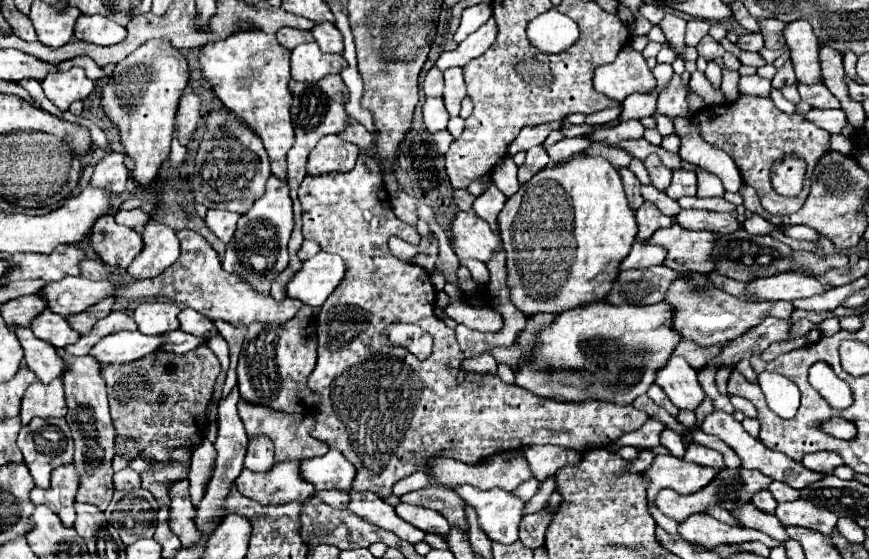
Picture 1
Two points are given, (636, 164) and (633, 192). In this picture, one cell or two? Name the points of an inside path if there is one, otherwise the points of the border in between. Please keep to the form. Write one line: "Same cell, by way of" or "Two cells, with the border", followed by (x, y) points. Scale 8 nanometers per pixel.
Two cells, with the border (628, 167), (637, 176), (638, 180), (641, 182), (642, 185)

